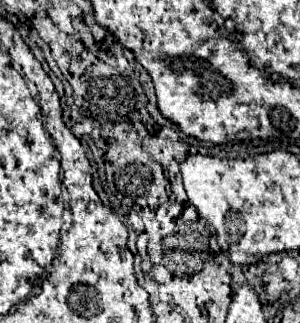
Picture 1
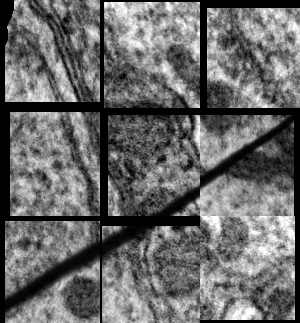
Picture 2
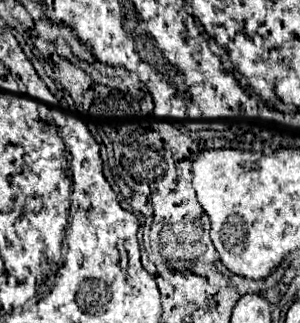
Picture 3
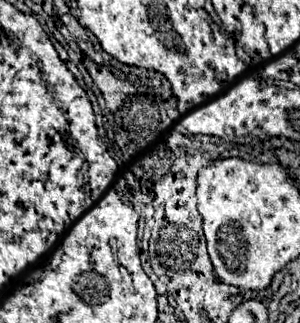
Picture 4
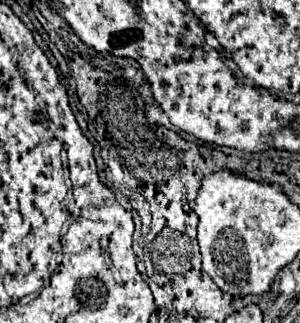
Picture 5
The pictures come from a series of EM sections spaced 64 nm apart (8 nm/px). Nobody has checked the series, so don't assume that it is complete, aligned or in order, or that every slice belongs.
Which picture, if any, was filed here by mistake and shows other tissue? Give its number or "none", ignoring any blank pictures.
none

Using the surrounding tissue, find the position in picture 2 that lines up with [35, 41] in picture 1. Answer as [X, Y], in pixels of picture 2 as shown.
[66, 47]

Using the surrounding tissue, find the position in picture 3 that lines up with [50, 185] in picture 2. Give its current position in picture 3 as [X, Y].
[23, 154]

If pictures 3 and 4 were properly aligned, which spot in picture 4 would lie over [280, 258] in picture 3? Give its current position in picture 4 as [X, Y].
[275, 261]

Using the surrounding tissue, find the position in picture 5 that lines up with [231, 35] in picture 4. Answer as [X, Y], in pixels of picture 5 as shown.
[206, 18]

